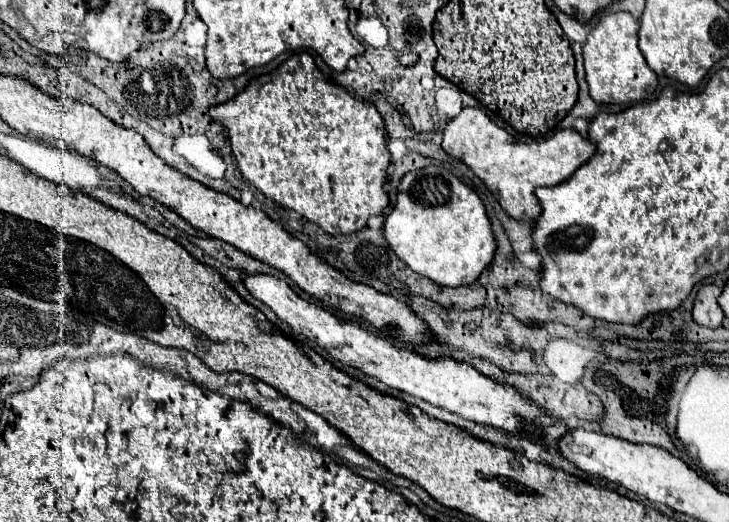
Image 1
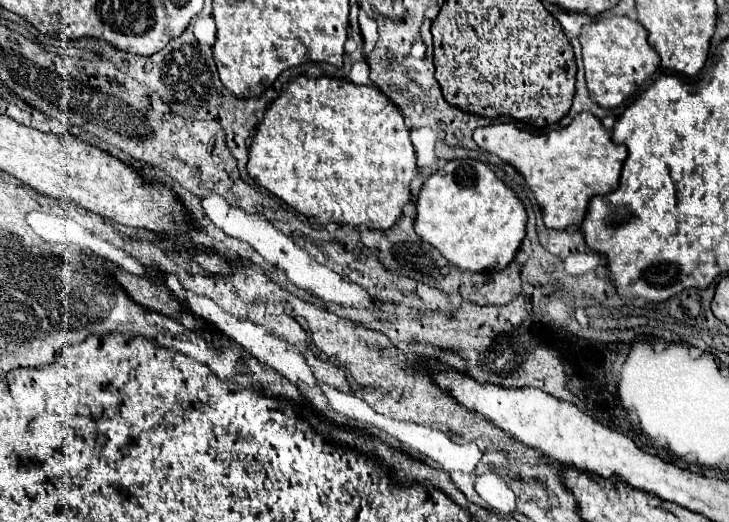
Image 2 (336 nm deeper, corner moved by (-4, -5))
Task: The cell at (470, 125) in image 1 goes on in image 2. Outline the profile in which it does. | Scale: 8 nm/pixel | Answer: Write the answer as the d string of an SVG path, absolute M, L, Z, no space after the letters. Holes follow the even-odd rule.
M592 113L576 115L574 121L560 131L536 135L518 129L514 123L478 127L474 131L474 141L480 149L500 157L524 177L544 213L544 225L550 229L580 225L590 197L612 193L618 187L622 163L626 159L626 147L614 145L610 133Z

